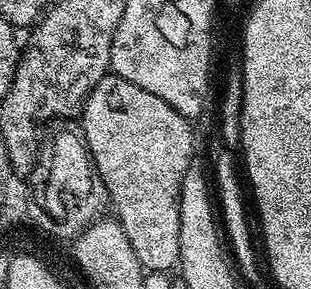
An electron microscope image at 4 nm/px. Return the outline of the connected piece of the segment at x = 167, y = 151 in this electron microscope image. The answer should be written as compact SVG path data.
M106 73L91 89L79 111L81 119L80 134L89 150L89 157L95 168L95 174L107 196L111 207L114 207L115 218L120 223L135 257L139 257L145 271L172 272L181 262L179 253L179 201L183 177L189 167L194 166L193 159L193 126L190 120L184 119L167 101L131 85L123 77Z

